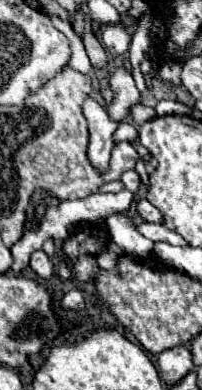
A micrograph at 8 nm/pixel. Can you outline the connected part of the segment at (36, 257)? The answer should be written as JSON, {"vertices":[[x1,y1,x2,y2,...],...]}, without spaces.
{"vertices":[[39,249,39,251,35,251,35,253,31,255,31,269,33,269,41,279,49,279,49,277,53,275,53,261,51,261,51,257,49,257,43,249]]}

